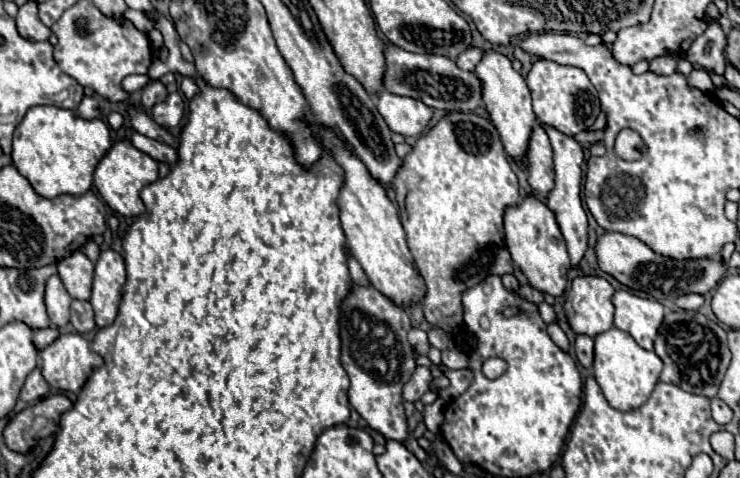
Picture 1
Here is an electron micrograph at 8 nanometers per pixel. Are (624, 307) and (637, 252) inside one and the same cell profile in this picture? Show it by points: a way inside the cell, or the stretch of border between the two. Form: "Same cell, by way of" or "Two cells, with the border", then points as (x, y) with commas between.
Two cells, with the border (621, 288), (626, 288), (631, 292), (635, 292), (635, 294), (648, 296), (650, 297), (650, 299), (655, 299), (665, 303)

